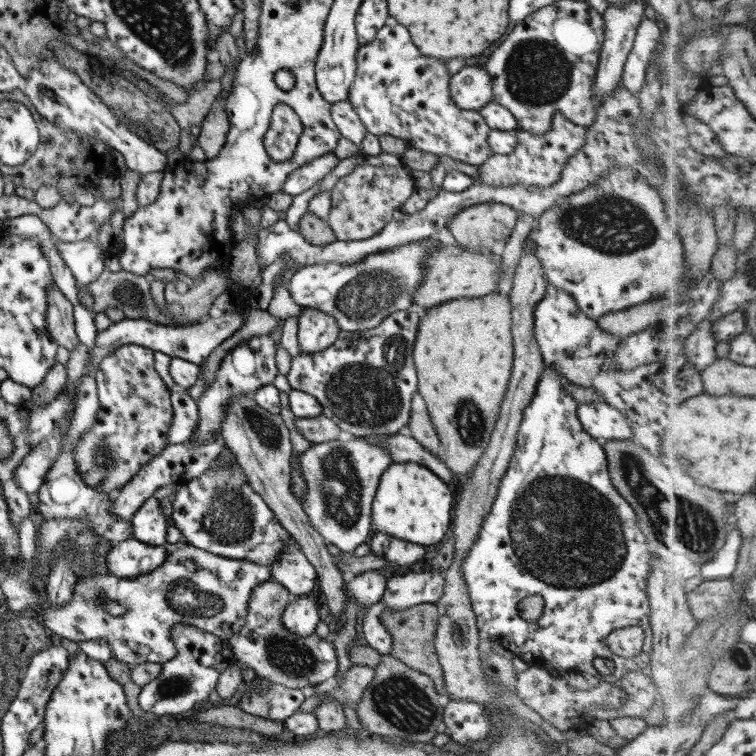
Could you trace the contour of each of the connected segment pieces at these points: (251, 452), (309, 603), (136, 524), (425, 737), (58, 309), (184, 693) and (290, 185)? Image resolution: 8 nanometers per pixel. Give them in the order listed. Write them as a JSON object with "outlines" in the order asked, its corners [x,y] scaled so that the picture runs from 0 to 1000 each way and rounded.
{"outlines":[[[[332,521],[307,524],[299,534],[296,553],[291,563],[291,575],[295,578],[298,591],[303,594],[312,616],[324,630],[325,638],[332,643],[357,672],[368,692],[381,704],[385,712],[397,722],[398,730],[410,743],[418,757],[419,776],[430,788],[430,799],[435,810],[443,816],[446,828],[454,828],[454,796],[459,792],[455,787],[455,770],[451,757],[439,742],[435,728],[430,726],[430,717],[417,700],[410,694],[401,677],[399,669],[392,657],[382,649],[384,618],[382,602],[385,587],[382,586],[382,569],[366,548],[358,548],[348,542],[336,530]]],[[[411,786],[388,788],[377,800],[370,815],[374,831],[394,841],[410,841],[422,823],[417,791]]],[[[194,660],[172,685],[175,710],[189,720],[218,720],[221,690],[210,672],[210,661]]],[[[516,865],[504,868],[495,886],[496,896],[485,905],[470,934],[478,963],[489,971],[533,983],[570,981],[586,958],[586,923],[575,914],[569,897],[536,881]]],[[[70,374],[61,381],[61,434],[75,459],[86,459],[94,466],[104,455],[98,439],[95,402]]],[[[233,825],[225,835],[225,845],[233,857],[233,866],[217,876],[210,893],[187,910],[181,921],[184,938],[210,950],[212,946],[237,946],[255,938],[255,933],[274,927],[284,913],[292,889],[308,876],[308,861],[300,848],[269,836],[257,828]]],[[[440,201],[426,204],[421,210],[410,212],[378,233],[372,254],[384,258],[385,262],[403,255],[434,228],[438,228],[446,216],[446,208]]]]}

